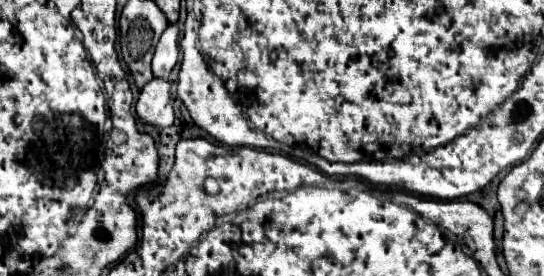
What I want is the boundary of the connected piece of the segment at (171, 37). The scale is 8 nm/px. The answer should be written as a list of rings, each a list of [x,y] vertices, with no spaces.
[[[168,25],[156,45],[156,53],[152,59],[154,77],[168,79],[176,61],[178,61],[178,25]]]

